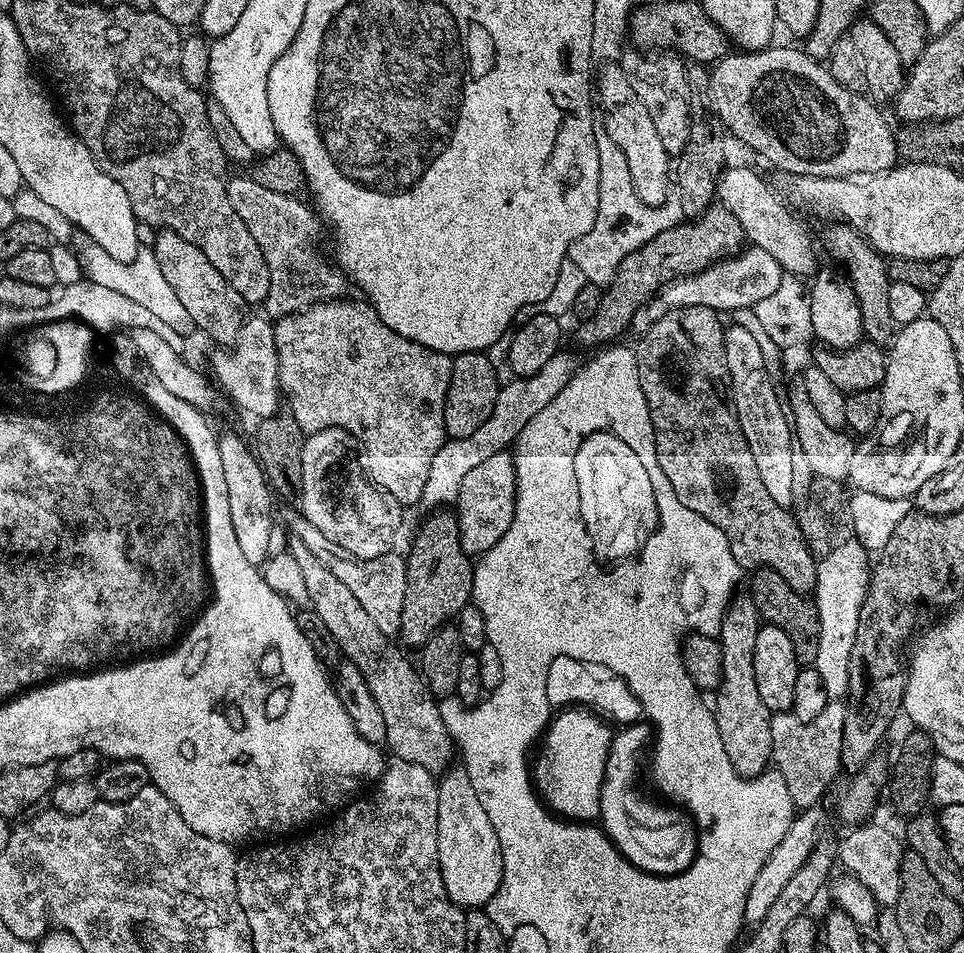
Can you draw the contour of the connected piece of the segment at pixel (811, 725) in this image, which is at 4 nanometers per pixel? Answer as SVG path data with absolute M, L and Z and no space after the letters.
M828 700L822 714L810 722L802 722L791 712L777 712L770 722L772 759L775 771L786 778L792 803L797 809L812 810L841 771L842 744L848 709L840 700Z

